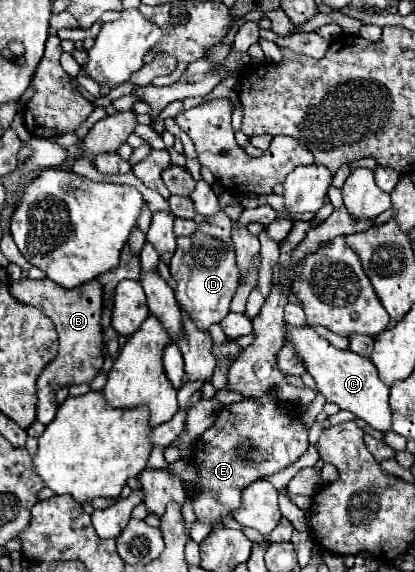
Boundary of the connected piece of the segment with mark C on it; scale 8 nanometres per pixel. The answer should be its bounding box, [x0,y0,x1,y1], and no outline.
[284,323,392,433]

